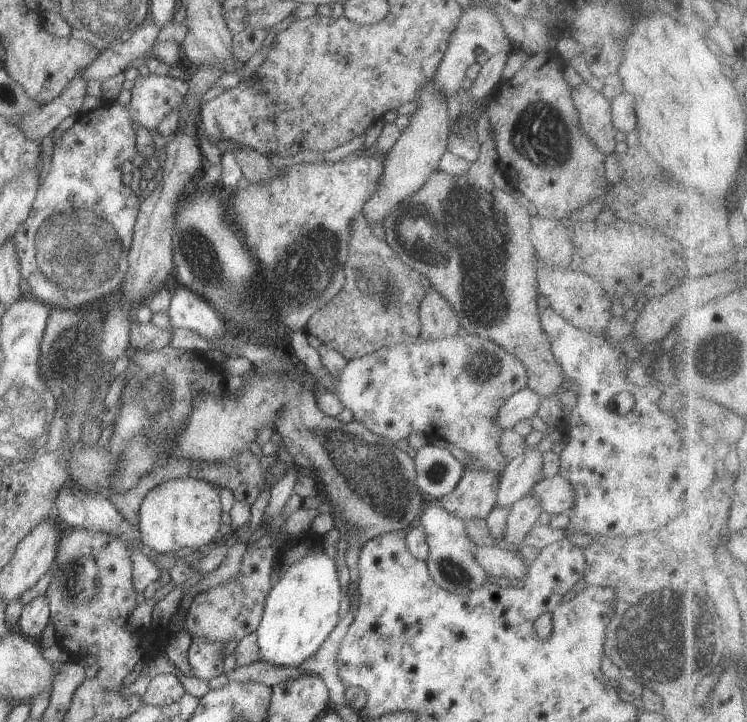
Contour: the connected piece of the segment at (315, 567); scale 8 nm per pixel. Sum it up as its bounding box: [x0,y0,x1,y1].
[257,537,342,667]

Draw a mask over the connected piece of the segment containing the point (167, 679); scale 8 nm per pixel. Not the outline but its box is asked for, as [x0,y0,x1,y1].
[141,674,187,706]

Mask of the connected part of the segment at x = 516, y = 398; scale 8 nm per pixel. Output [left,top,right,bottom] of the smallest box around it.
[498,386,540,429]

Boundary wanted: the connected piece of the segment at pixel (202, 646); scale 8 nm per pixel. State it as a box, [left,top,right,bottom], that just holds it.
[187,638,225,681]

